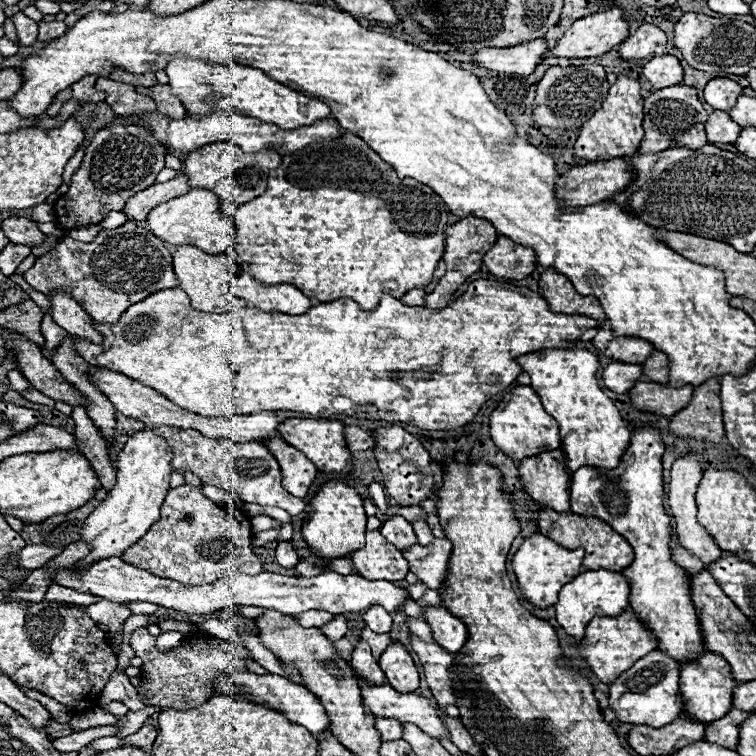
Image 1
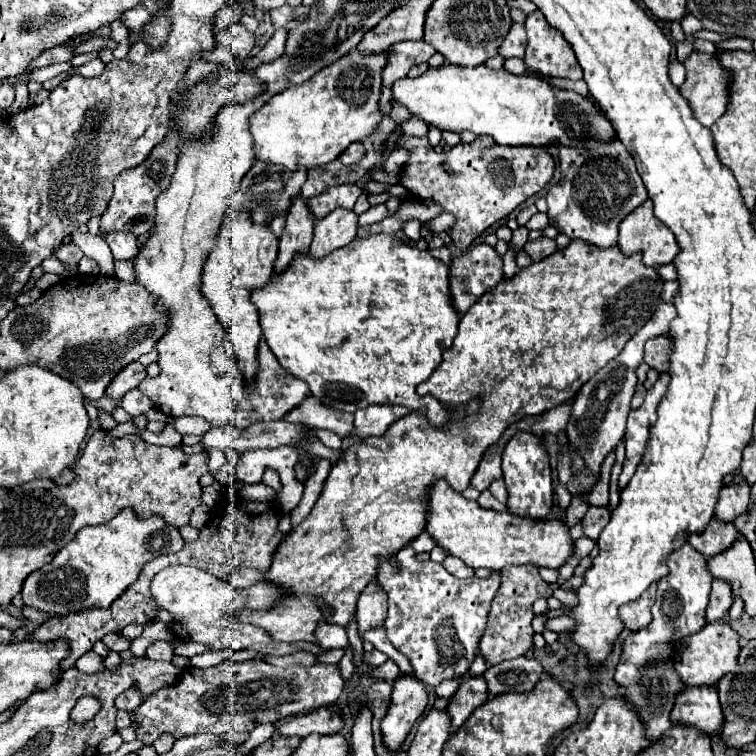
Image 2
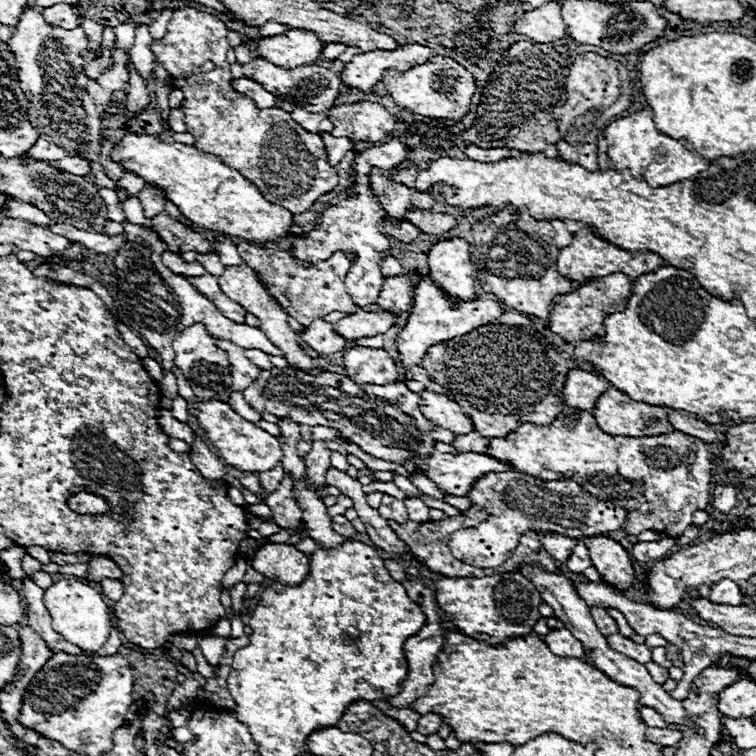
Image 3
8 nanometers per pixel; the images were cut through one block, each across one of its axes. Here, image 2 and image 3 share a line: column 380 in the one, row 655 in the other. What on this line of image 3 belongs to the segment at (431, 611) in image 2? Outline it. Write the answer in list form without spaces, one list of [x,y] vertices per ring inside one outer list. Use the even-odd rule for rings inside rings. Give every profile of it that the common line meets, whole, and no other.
[[[562,628],[562,630],[552,630],[552,632],[544,638],[544,642],[546,642],[548,648],[550,648],[554,654],[558,654],[558,656],[588,660],[586,654],[584,654],[582,642],[578,642],[578,638],[576,638],[570,630],[566,630],[566,628]]]

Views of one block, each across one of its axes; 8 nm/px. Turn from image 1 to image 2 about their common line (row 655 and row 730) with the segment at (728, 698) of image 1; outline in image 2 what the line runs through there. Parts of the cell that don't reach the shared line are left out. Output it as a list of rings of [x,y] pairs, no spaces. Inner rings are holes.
[[[686,686],[676,694],[670,714],[674,724],[688,724],[704,734],[716,734],[722,728],[724,716],[714,686]]]

